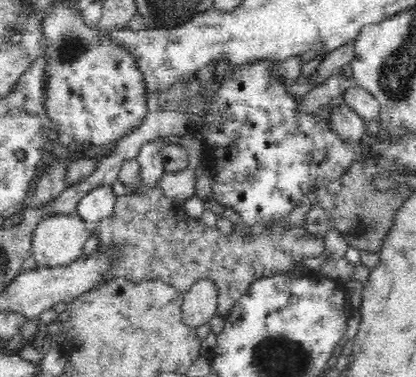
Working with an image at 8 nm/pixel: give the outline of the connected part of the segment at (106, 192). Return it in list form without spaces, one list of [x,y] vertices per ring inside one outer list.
[[[98,186],[80,199],[76,209],[77,215],[89,226],[94,226],[100,220],[112,216],[116,197],[111,186]]]

